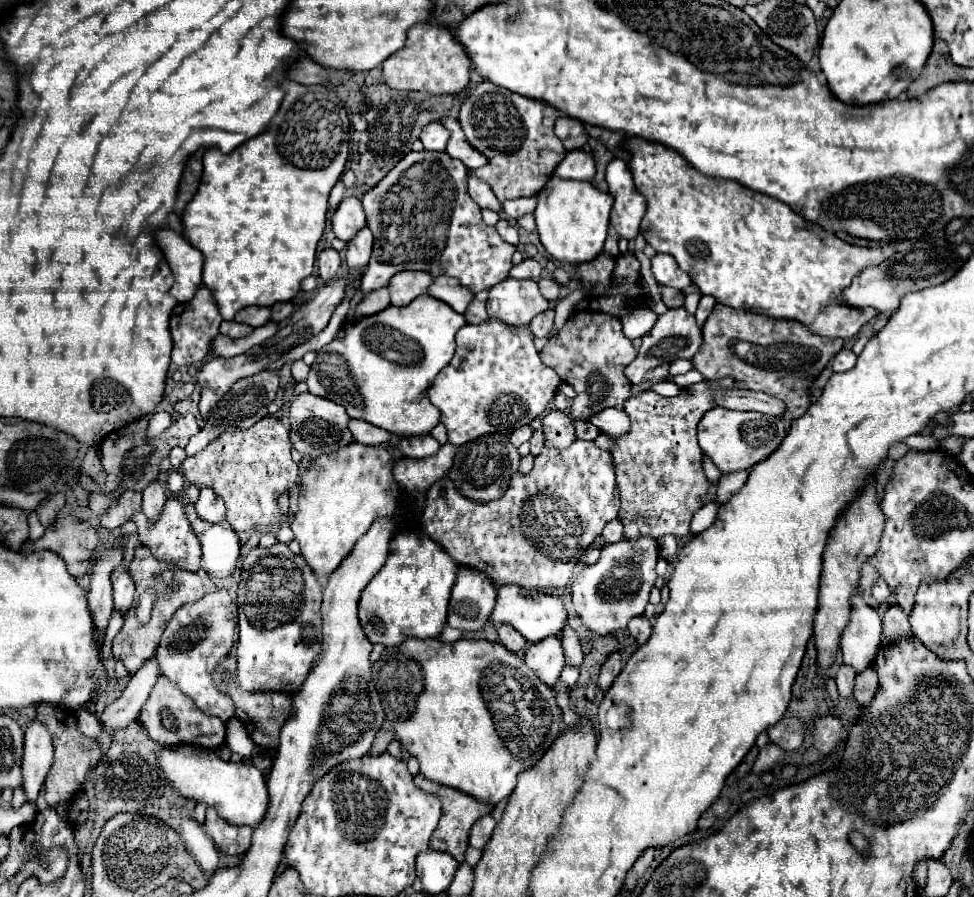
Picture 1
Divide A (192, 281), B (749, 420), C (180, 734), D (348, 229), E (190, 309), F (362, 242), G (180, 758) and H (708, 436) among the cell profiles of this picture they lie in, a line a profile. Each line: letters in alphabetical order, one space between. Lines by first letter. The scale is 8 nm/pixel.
A
B H
C
D
E
F
G

